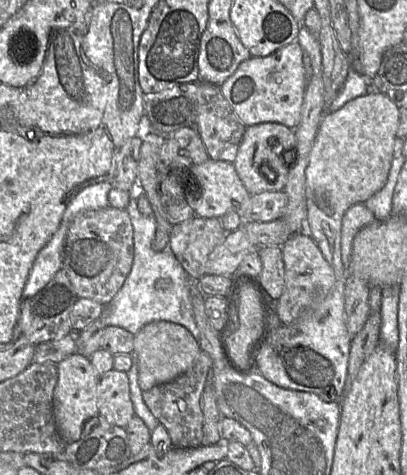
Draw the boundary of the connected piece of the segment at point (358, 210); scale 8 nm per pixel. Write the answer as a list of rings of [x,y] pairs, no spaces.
[[[357,203],[345,212],[342,219],[340,249],[341,260],[346,272],[351,260],[352,242],[355,235],[374,221],[374,214],[364,203]]]

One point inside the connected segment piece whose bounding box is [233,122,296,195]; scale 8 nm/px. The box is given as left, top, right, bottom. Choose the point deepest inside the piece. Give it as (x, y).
(256, 149)

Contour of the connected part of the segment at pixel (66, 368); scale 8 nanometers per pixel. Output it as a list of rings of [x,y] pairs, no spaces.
[[[76,352],[58,365],[58,381],[54,389],[53,413],[59,434],[65,445],[79,440],[85,423],[98,415],[97,387],[99,376],[90,358]]]

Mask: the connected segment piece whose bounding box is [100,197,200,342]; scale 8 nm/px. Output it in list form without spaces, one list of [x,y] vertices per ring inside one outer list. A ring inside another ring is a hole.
[[[131,197],[126,211],[133,226],[134,259],[125,282],[114,298],[105,305],[100,317],[106,326],[122,327],[133,335],[150,322],[170,321],[184,326],[199,342],[200,332],[194,320],[190,297],[190,276],[170,250],[152,249],[156,234],[154,214],[141,214],[134,197]]]

